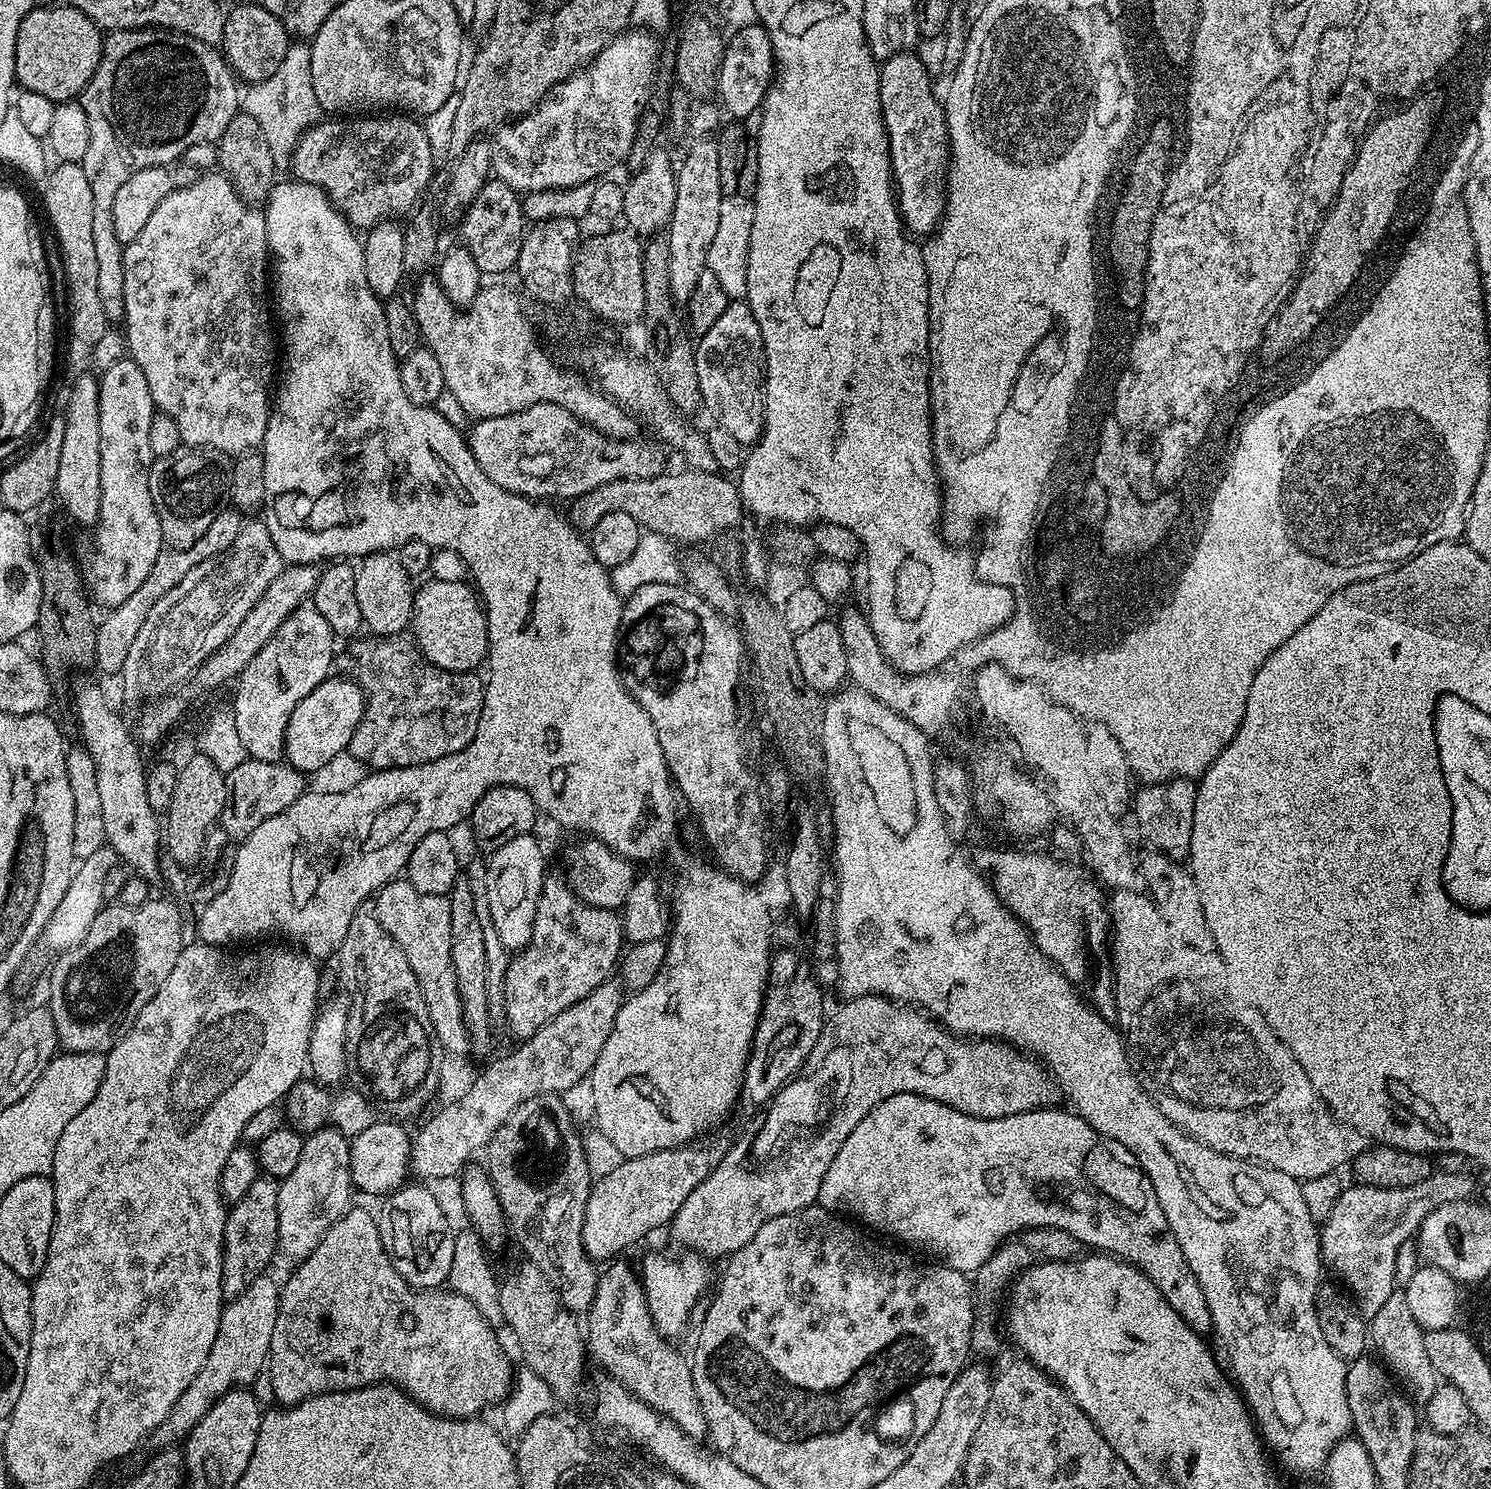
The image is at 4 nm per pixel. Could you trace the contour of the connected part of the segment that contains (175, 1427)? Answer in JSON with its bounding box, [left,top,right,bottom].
[155,1274,281,1442]

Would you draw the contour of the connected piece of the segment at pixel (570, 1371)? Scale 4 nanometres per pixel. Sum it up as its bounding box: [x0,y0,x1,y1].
[499,1258,586,1401]

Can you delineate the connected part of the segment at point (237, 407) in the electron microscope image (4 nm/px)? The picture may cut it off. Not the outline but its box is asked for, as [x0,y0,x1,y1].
[122,170,278,454]

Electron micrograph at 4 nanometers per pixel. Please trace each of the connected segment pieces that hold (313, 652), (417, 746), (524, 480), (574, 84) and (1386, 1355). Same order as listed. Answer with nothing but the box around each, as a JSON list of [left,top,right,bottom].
[[230,602,334,760],[343,638,484,770],[466,402,666,502],[492,30,658,194],[1368,1290,1440,1403]]

